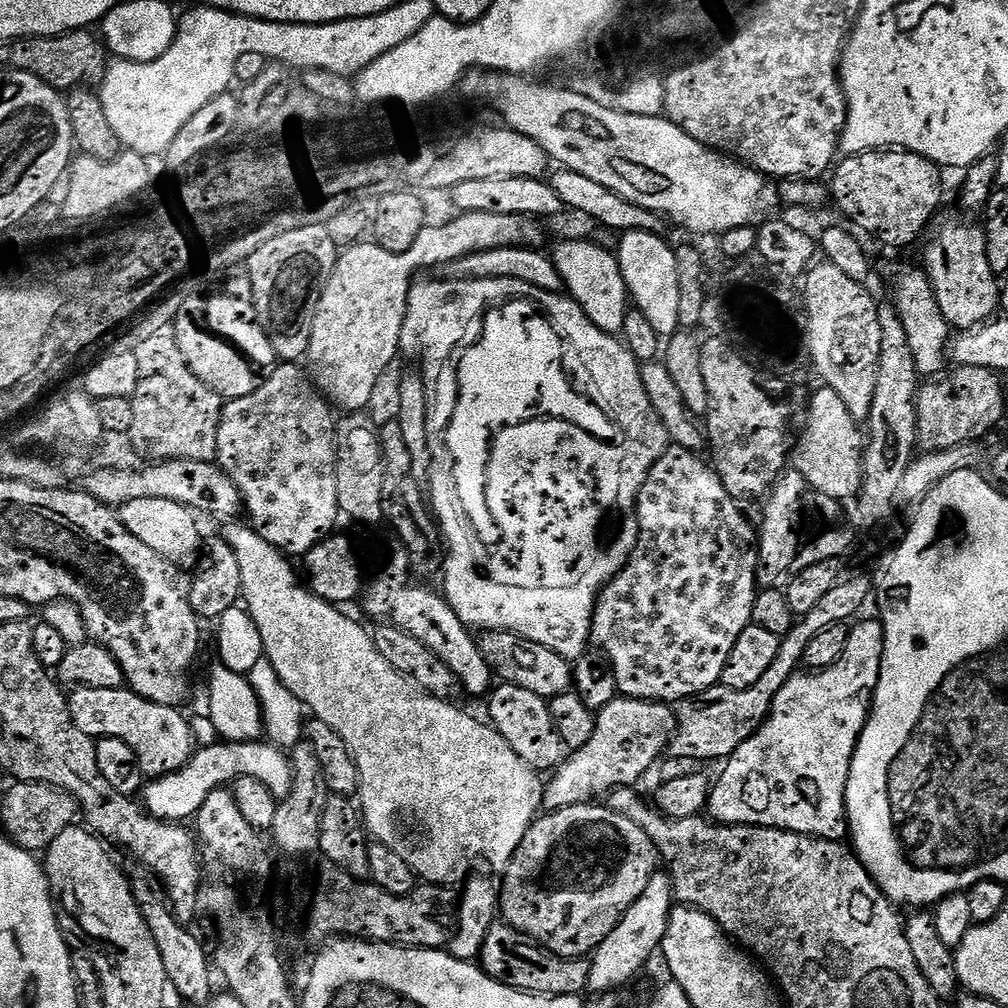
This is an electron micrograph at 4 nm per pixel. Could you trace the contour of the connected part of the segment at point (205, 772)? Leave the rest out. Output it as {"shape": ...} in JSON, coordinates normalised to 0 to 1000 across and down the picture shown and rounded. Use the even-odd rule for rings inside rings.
{"shape":[[[260,734],[248,736],[219,735],[207,741],[197,741],[189,753],[175,766],[154,771],[148,775],[141,786],[144,803],[158,813],[183,815],[193,811],[206,788],[212,783],[229,779],[235,771],[252,771],[263,777],[276,793],[282,793],[292,777],[290,757],[285,747],[274,739]]]}

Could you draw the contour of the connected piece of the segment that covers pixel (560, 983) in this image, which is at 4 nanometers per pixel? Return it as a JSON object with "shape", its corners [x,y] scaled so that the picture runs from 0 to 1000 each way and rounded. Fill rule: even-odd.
{"shape":[[[493,915],[490,919],[486,919],[484,929],[480,932],[480,938],[476,943],[474,955],[486,970],[507,980],[512,980],[516,984],[526,984],[529,988],[575,988],[582,981],[587,961],[586,955],[582,951],[563,952],[552,948],[543,940],[533,937],[527,929],[520,928],[503,915]]]}

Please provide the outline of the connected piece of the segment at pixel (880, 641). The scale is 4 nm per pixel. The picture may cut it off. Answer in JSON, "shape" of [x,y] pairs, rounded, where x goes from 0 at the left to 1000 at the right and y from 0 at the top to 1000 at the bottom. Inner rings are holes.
{"shape":[[[854,614],[844,620],[839,645],[827,661],[798,665],[785,671],[772,685],[766,705],[754,723],[722,751],[714,771],[709,771],[702,790],[701,809],[712,817],[749,817],[751,821],[775,821],[810,829],[813,833],[836,834],[843,822],[839,813],[839,784],[849,737],[861,718],[865,691],[871,681],[877,648],[877,621],[872,614]]]}

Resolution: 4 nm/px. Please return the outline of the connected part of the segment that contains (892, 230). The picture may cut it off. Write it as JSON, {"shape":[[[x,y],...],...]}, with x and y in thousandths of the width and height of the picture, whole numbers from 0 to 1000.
{"shape":[[[852,151],[850,155],[837,155],[828,164],[823,194],[829,197],[828,205],[843,220],[861,228],[882,247],[897,246],[908,240],[909,233],[921,221],[926,221],[925,213],[932,208],[937,194],[937,179],[933,174],[934,168],[926,159],[906,151]]]}

